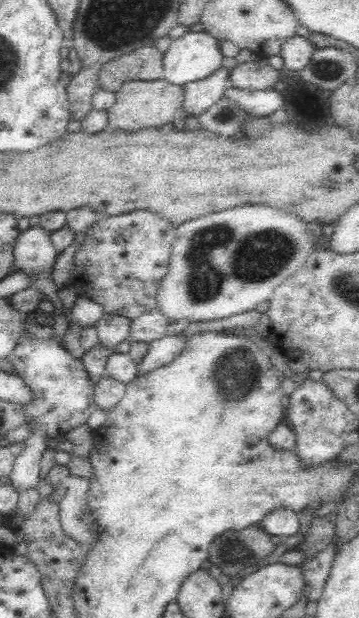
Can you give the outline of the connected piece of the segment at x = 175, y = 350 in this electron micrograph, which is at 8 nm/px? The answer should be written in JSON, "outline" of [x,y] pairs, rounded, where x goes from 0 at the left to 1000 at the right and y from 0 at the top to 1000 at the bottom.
{"outline":[[[462,540],[412,555],[415,570],[384,586],[384,607],[462,592],[490,583],[524,557],[524,545],[507,540]]]}

